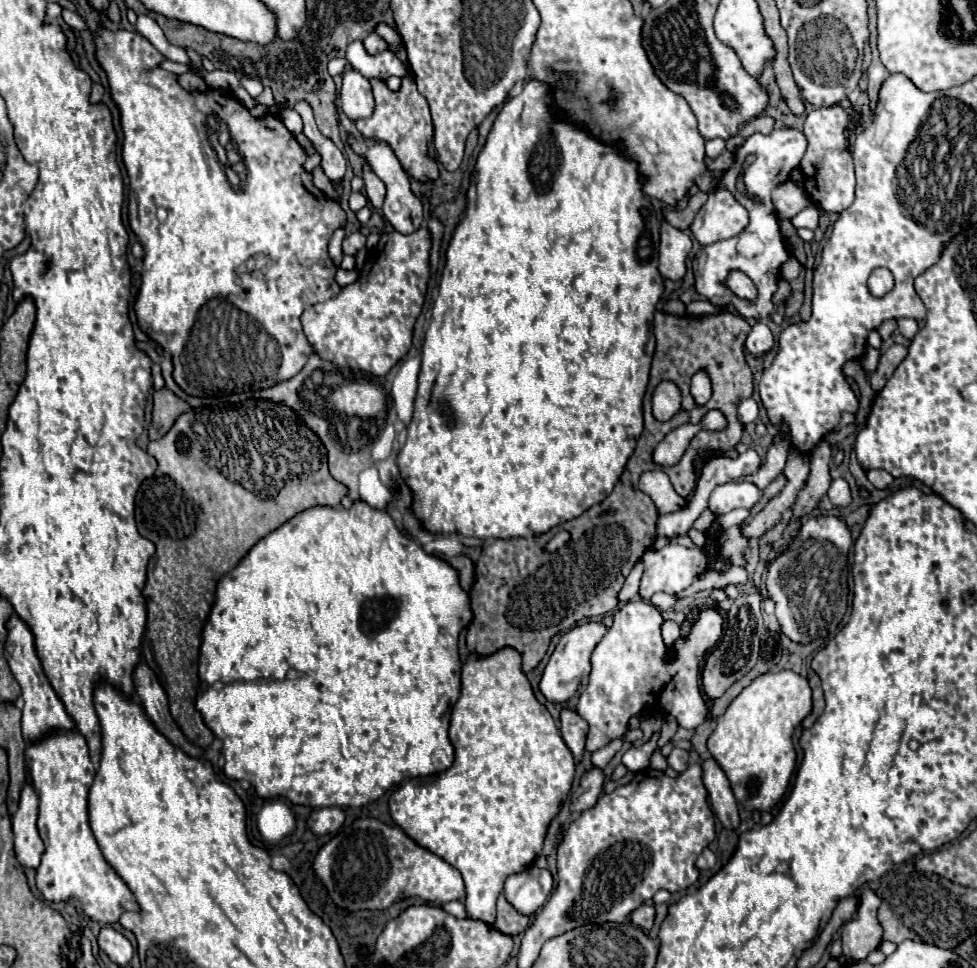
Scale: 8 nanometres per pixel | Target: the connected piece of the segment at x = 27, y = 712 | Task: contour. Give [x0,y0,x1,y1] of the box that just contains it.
[6,613,74,741]

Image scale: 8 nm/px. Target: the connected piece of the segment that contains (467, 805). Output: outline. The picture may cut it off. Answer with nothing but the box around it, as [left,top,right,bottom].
[390,647,574,925]

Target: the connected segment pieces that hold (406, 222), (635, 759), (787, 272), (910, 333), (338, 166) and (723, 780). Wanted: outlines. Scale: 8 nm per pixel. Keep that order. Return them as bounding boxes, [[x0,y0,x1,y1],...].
[[350,137,424,235],[622,731,660,771],[780,257,800,281],[898,319,918,339],[294,101,346,181],[702,757,740,829]]

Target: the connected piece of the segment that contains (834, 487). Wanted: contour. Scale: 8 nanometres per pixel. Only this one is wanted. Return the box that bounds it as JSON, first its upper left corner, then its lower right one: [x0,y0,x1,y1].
[828,479,850,507]

